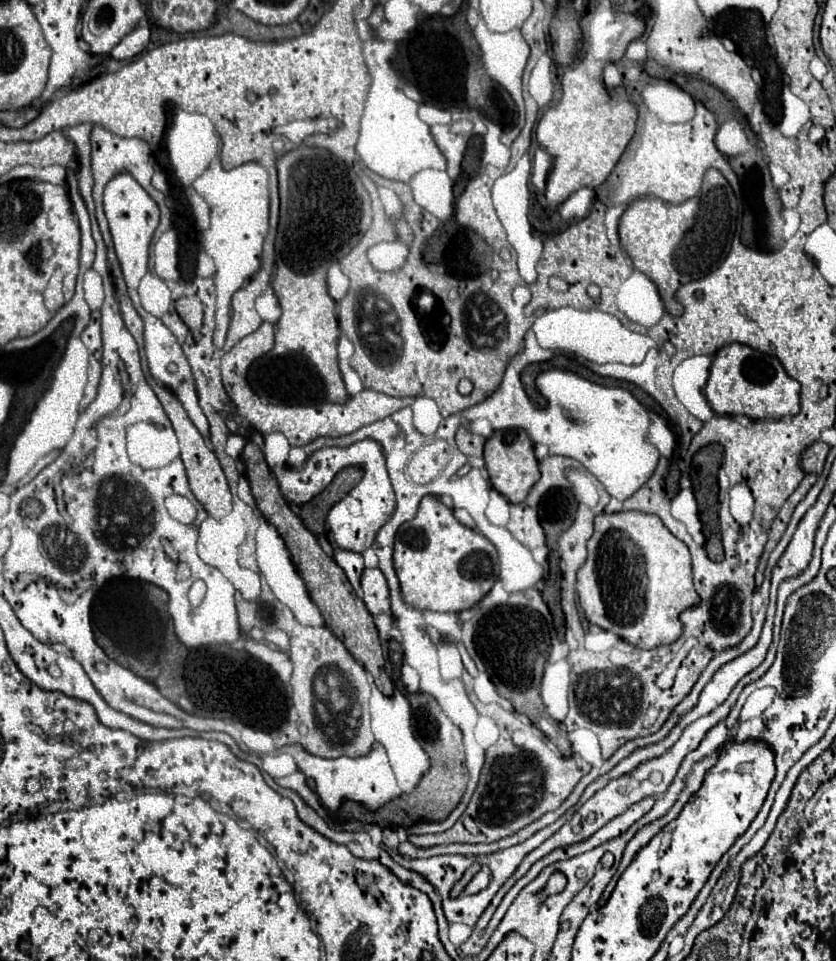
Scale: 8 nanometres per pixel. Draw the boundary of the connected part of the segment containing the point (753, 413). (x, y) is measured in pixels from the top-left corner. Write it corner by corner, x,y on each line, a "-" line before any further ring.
730,343
714,355
704,395
712,411
718,415
782,419
800,411
800,383
784,371
778,357
766,355
742,343

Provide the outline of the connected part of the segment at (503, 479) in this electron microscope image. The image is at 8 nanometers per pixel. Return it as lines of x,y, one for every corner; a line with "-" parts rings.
502,429
494,431
484,447
484,461
490,477
490,485
502,493
510,503
522,503
532,489
532,485
540,479
540,469
538,461
534,457
532,443
522,429

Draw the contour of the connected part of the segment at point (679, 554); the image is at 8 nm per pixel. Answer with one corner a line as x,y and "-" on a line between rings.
638,511
596,515
594,535
588,541
588,559
578,569
576,591
580,607
590,623
612,631
624,641
642,649
674,643
682,635
682,623
678,619
680,611
698,603
698,593
692,585
692,563
686,543
676,539
664,527
660,517

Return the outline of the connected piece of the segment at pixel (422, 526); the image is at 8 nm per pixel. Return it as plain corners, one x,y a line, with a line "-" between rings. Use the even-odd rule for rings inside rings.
434,495
424,497
418,515
400,527
394,545
394,569
402,599
408,605
446,613
458,613
476,605
500,575
494,545
482,533
462,525
452,509

